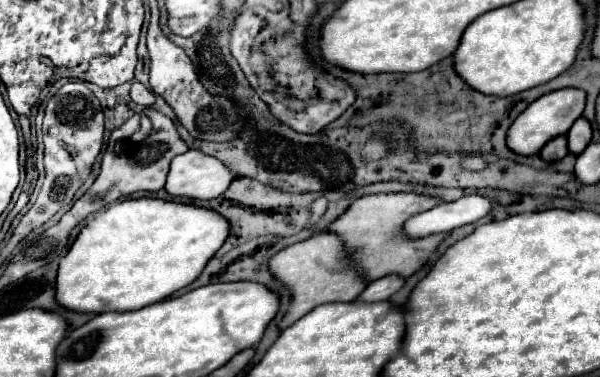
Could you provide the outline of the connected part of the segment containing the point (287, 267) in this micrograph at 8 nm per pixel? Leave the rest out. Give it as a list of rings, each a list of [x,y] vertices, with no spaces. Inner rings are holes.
[[[321,232],[277,252],[269,260],[269,272],[291,294],[287,314],[277,324],[281,330],[285,330],[295,320],[299,320],[301,316],[305,316],[307,312],[311,312],[321,304],[353,302],[363,292],[367,284],[363,284],[363,280],[359,280],[359,276],[355,276],[355,272],[351,272],[351,268],[347,268],[347,264],[343,264],[339,256],[343,256],[343,248],[339,248],[339,238],[331,236],[329,232]]]

